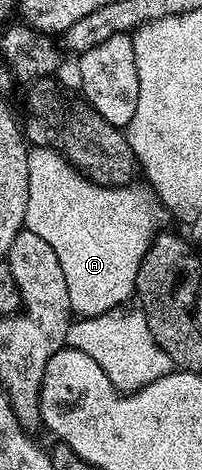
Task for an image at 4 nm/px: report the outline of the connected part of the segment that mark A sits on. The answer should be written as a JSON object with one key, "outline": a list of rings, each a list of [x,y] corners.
{"outline":[[[29,148],[24,227],[39,234],[39,238],[55,250],[55,258],[59,258],[59,266],[63,266],[63,278],[67,278],[67,298],[71,298],[71,306],[78,317],[98,316],[112,308],[120,308],[128,301],[125,300],[128,296],[130,299],[136,293],[139,266],[153,245],[153,237],[162,231],[164,224],[161,223],[165,219],[165,207],[152,188],[140,188],[137,182],[128,186],[96,184],[53,148]]]}

